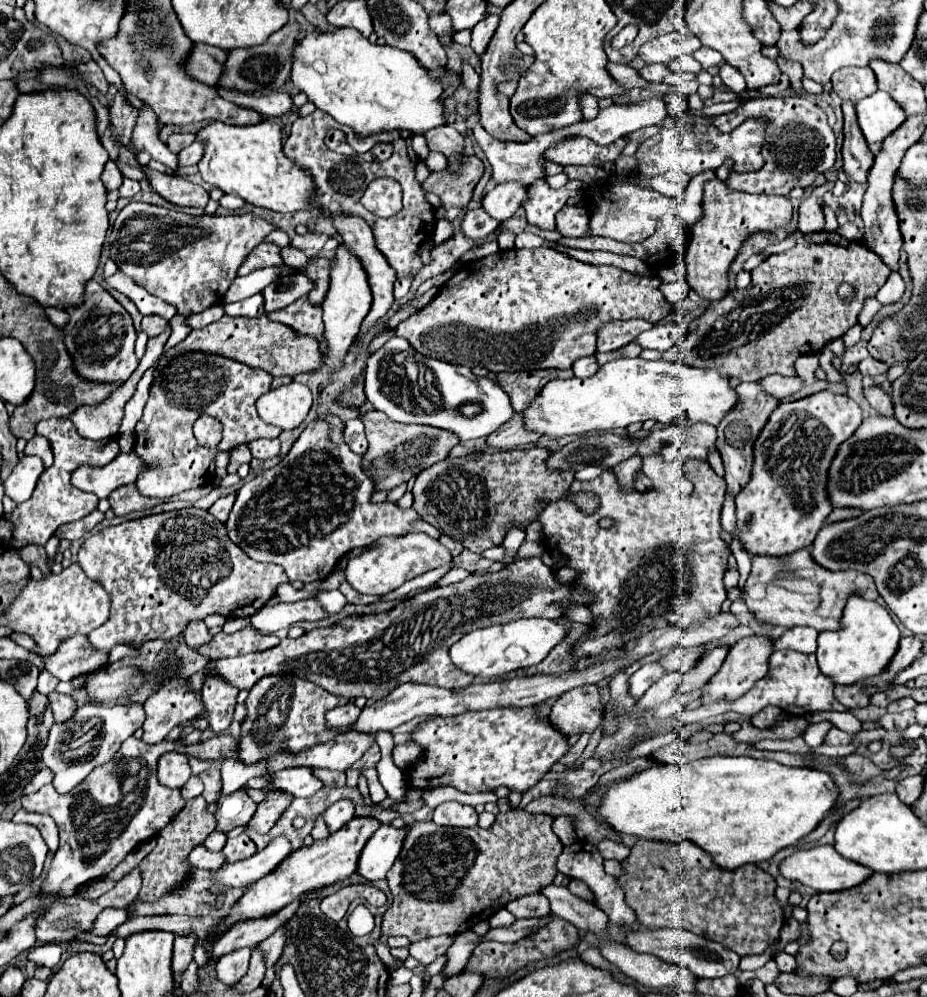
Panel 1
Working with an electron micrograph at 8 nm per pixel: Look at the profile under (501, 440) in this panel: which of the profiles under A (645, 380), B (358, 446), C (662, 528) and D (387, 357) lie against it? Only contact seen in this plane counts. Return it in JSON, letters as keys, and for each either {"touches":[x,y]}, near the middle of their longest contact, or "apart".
{"A":{"touches":[528,428]},"B":"apart","C":"apart","D":{"touches":[500,426]}}

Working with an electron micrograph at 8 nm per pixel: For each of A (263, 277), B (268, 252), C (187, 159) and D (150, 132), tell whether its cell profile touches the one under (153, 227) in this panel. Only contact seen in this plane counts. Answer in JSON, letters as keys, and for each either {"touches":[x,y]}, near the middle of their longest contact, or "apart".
{"A":{"touches":[228,288]},"B":{"touches":[246,257]},"C":"apart","D":"apart"}

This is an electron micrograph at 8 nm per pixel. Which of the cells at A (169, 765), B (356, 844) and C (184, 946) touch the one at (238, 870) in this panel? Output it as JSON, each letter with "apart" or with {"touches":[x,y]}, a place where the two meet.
{"A":"apart","B":{"touches":[269,873]},"C":"apart"}

